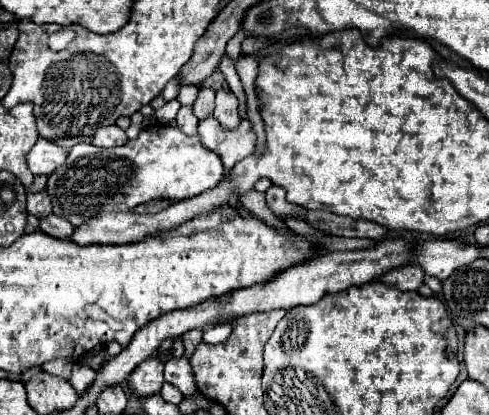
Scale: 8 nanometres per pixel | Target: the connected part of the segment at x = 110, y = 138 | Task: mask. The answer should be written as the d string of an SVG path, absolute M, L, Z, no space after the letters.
M103 126L99 128L93 136L91 136L91 144L99 146L99 148L113 148L113 146L123 146L127 142L127 134L125 130L121 130L119 126Z

